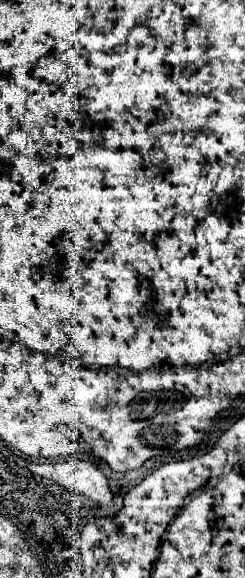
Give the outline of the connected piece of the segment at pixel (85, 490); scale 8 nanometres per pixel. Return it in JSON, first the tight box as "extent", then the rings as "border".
{"extent":[38,459,114,505],"border":[[[66,459],[60,463],[38,463],[38,475],[58,481],[58,485],[62,485],[62,489],[70,489],[70,493],[92,497],[98,505],[114,505],[114,494],[108,487],[106,477],[92,461]]]}

